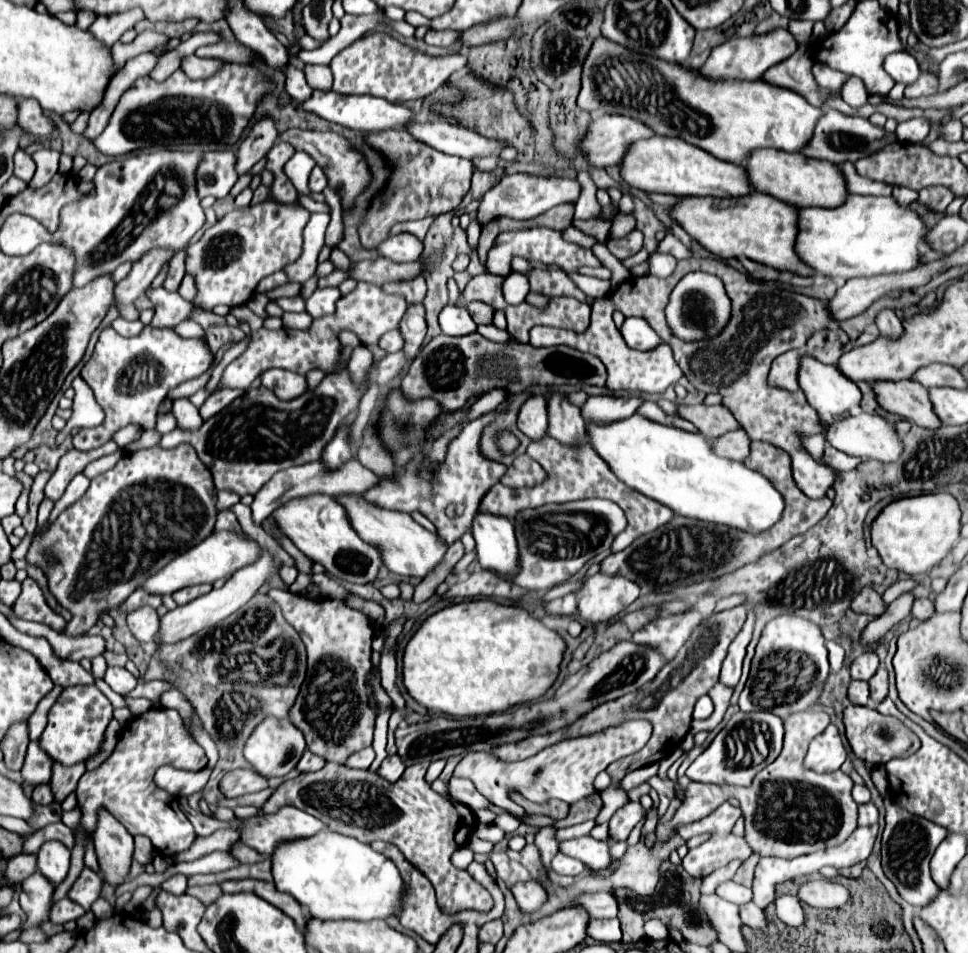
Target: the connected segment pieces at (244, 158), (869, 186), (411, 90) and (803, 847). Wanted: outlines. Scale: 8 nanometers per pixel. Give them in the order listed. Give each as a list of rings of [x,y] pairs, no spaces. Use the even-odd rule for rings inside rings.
[[[263,118],[255,124],[249,138],[243,140],[237,152],[237,174],[249,172],[277,142],[277,130],[269,118]]]
[[[843,162],[839,164],[841,172],[845,174],[845,186],[849,186],[849,190],[853,194],[873,194],[873,196],[891,196],[891,186],[883,184],[883,182],[875,182],[869,180],[865,176],[859,176],[855,172],[855,166],[851,162]]]
[[[371,32],[339,52],[329,66],[335,76],[333,90],[339,94],[371,94],[385,98],[387,102],[409,102],[433,94],[451,78],[453,72],[465,68],[465,64],[465,54],[429,56],[393,40],[385,32]]]
[[[805,710],[791,714],[785,720],[785,742],[779,758],[769,764],[753,780],[749,788],[739,786],[717,786],[691,782],[685,802],[667,826],[657,828],[659,838],[667,838],[679,824],[701,820],[715,806],[721,806],[727,798],[741,802],[743,816],[747,818],[747,844],[759,856],[795,858],[827,846],[841,844],[857,828],[857,802],[851,798],[853,782],[843,772],[817,774],[803,766],[809,742],[829,726],[829,716],[823,710]]]

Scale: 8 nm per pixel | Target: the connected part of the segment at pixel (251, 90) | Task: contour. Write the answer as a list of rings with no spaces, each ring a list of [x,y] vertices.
[[[225,62],[223,70],[213,74],[213,78],[203,80],[191,80],[181,70],[175,70],[165,82],[155,82],[149,76],[137,78],[133,86],[121,96],[107,128],[101,136],[93,140],[95,148],[107,156],[123,156],[133,150],[149,148],[159,144],[159,132],[161,132],[161,146],[179,146],[179,144],[225,144],[235,146],[239,138],[243,136],[243,130],[247,128],[251,116],[255,114],[257,104],[267,96],[273,94],[275,84],[269,76],[259,72],[255,66]]]

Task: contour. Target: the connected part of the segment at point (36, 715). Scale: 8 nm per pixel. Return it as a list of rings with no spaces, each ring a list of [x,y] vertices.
[[[55,686],[37,706],[37,710],[31,714],[31,718],[27,720],[27,726],[29,726],[29,740],[37,740],[41,736],[41,732],[45,730],[47,726],[47,712],[49,708],[53,706],[53,702],[57,700],[57,696],[61,694],[61,686]]]

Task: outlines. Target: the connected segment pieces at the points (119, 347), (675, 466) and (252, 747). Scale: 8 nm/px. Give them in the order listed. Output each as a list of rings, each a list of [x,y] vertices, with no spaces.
[[[107,326],[95,344],[93,356],[81,370],[81,378],[95,392],[97,404],[105,412],[105,420],[103,424],[81,430],[77,436],[73,436],[73,446],[77,450],[99,448],[127,424],[139,424],[143,430],[153,430],[157,408],[167,398],[169,390],[185,380],[201,376],[207,372],[209,364],[211,356],[205,344],[197,338],[181,338],[173,328],[145,326],[139,336],[123,338],[111,326]]]
[[[633,414],[609,426],[587,424],[587,438],[621,482],[681,516],[733,526],[751,534],[767,530],[781,518],[783,498],[773,484],[763,474],[745,468],[743,462],[715,456],[701,432],[683,432]]]
[[[265,716],[265,720],[255,728],[255,732],[245,744],[245,758],[251,762],[253,770],[257,770],[257,774],[261,774],[267,780],[289,774],[297,766],[303,752],[305,752],[303,734],[289,720],[279,720],[275,716]]]

